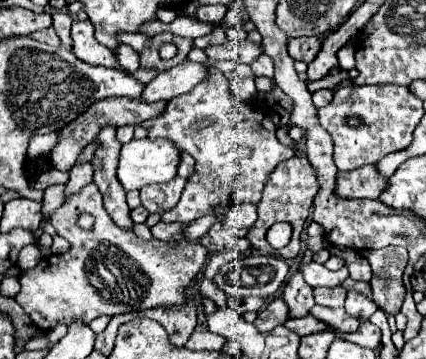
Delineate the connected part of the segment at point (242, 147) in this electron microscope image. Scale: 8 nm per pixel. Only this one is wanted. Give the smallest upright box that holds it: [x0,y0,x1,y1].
[141,69,295,221]

